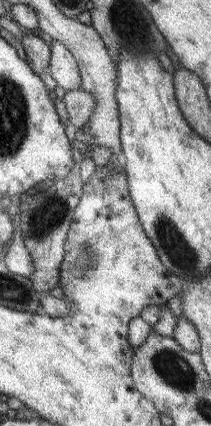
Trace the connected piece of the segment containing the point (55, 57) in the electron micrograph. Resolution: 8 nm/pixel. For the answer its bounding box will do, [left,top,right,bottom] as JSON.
[47,41,81,91]

